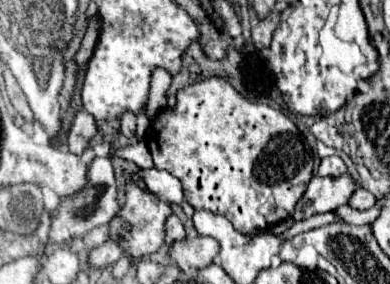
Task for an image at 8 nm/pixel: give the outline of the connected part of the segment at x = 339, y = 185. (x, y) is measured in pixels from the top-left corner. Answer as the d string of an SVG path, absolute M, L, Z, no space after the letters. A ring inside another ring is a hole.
M343 173L339 177L315 175L309 181L303 197L297 201L293 219L301 221L315 213L327 213L341 205L347 205L351 195L357 191L357 187L359 187L357 181L349 173Z

